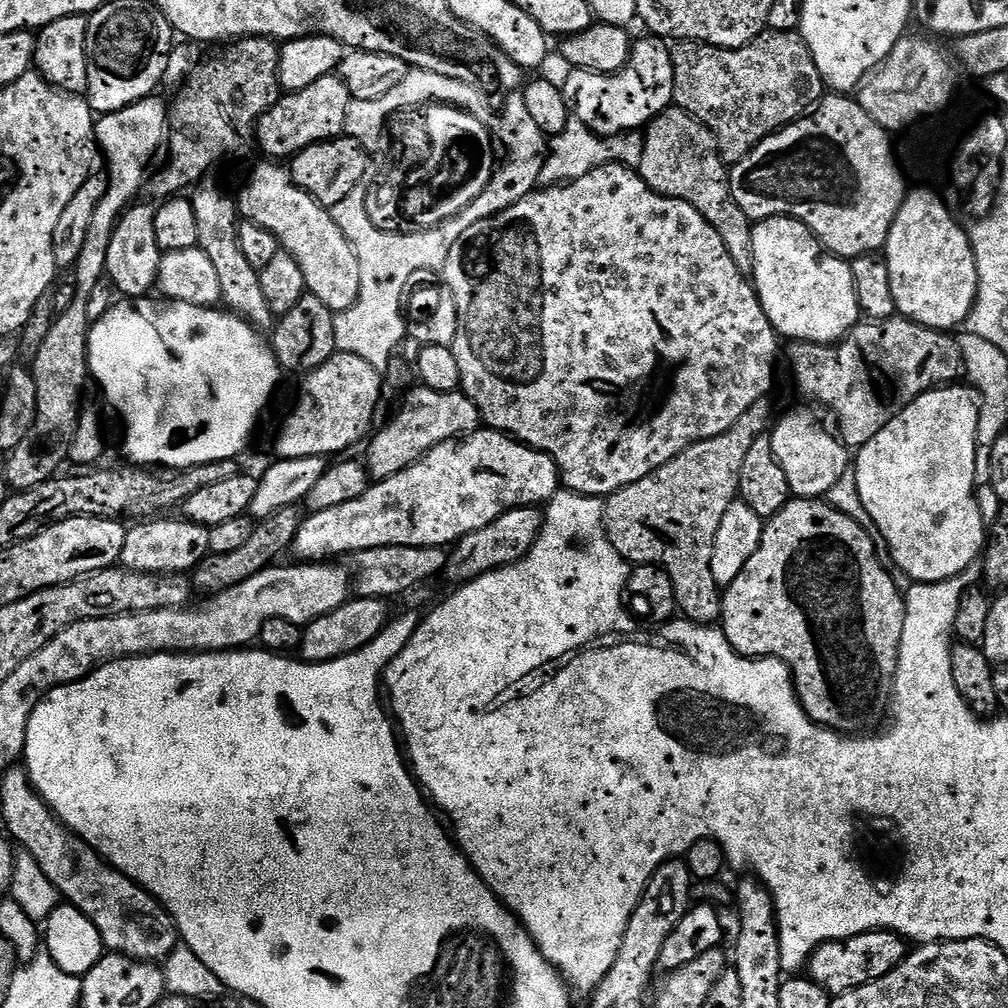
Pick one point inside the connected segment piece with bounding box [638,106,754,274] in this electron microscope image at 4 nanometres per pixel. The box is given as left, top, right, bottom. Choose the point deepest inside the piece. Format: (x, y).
(681, 160)

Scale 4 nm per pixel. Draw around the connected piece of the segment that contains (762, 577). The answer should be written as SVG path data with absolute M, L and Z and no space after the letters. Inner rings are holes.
M793 498L785 508L764 525L764 533L760 539L760 548L746 562L746 566L734 578L730 587L723 589L720 606L720 620L724 637L728 644L741 656L753 658L771 658L780 660L792 672L796 685L796 696L806 714L814 723L824 728L832 728L841 734L864 734L875 729L880 715L885 715L892 695L892 682L896 679L898 666L898 650L902 642L902 626L904 625L905 593L898 590L892 581L893 573L884 569L885 561L876 552L876 540L869 529L864 528L845 512L840 512L824 498Z

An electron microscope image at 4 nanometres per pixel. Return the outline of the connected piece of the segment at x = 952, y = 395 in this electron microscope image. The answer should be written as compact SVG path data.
M960 386L931 388L921 394L854 456L858 494L879 539L886 542L888 556L897 564L895 567L921 584L933 584L962 574L962 570L981 559L986 547L986 522L978 510L978 485L974 478L980 405L971 387L956 387Z

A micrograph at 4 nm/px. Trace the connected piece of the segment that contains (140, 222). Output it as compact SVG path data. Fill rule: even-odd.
M150 202L131 205L116 224L107 247L107 266L105 273L113 282L115 289L129 299L147 297L157 285L159 262L162 255L155 237L154 218L157 207Z

